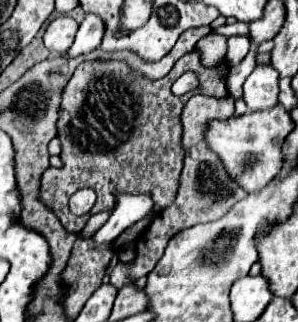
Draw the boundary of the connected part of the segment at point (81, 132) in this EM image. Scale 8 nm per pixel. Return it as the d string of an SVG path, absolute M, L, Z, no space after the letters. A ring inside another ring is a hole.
M197 51L183 55L173 65L173 71L159 81L147 81L139 73L131 71L123 61L81 63L61 93L57 137L61 141L59 157L63 165L59 169L49 167L43 173L39 199L45 207L51 207L67 231L81 231L89 215L75 217L69 211L67 203L75 191L91 187L97 193L97 203L91 209L91 215L101 211L111 213L113 207L117 207L119 191L129 195L149 195L153 199L153 211L115 239L117 247L135 243L147 231L157 211L167 209L177 195L177 179L183 167L179 115L185 103L195 93L223 97L227 91L225 79L227 69L205 69L199 63ZM185 71L197 73L199 87L181 97L173 95L171 85Z

